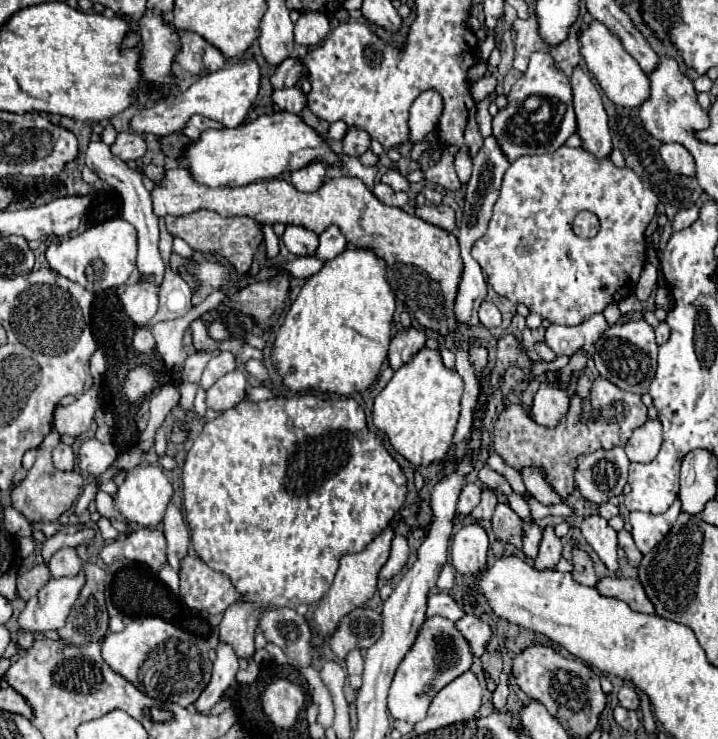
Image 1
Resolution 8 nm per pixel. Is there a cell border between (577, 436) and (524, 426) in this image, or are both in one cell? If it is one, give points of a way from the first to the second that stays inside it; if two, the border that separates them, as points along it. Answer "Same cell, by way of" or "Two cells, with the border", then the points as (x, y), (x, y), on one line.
Same cell, by way of (552, 445)

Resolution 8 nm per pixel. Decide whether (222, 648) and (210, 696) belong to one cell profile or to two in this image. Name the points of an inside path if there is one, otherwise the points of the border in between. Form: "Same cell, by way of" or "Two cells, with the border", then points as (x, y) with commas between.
Same cell, by way of (223, 683)

